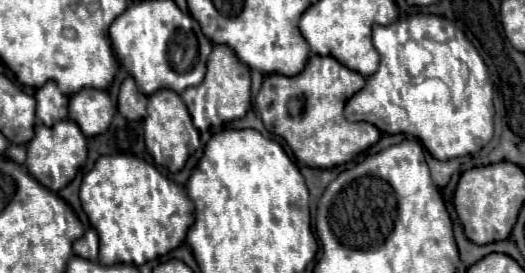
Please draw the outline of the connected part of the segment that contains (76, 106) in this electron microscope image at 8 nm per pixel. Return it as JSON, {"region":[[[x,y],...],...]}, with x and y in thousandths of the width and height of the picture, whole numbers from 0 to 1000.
{"region":[[[156,326],[133,355],[133,421],[130,421],[164,502],[190,495],[206,473],[217,392],[202,333],[190,326]]]}

